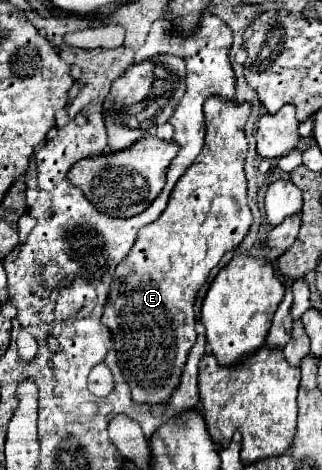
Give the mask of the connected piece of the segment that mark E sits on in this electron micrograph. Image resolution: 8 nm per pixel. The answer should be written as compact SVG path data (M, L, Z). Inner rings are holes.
M221 96L207 98L205 148L197 156L195 164L175 184L163 214L155 222L139 230L135 246L115 270L101 322L115 336L117 364L125 380L129 382L131 396L135 402L161 404L171 396L171 392L179 384L179 376L185 366L187 354L197 338L195 310L193 310L195 296L199 288L205 284L209 272L221 262L221 258L227 252L235 250L245 238L245 234L249 232L251 210L247 206L247 180L243 172L243 162L247 154L245 122L249 114L251 114L249 102L233 102Z

